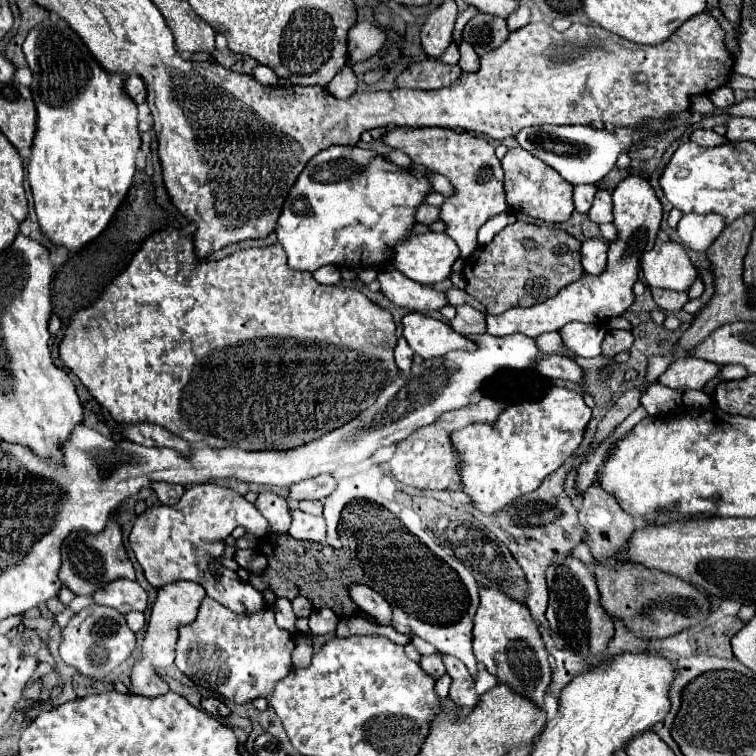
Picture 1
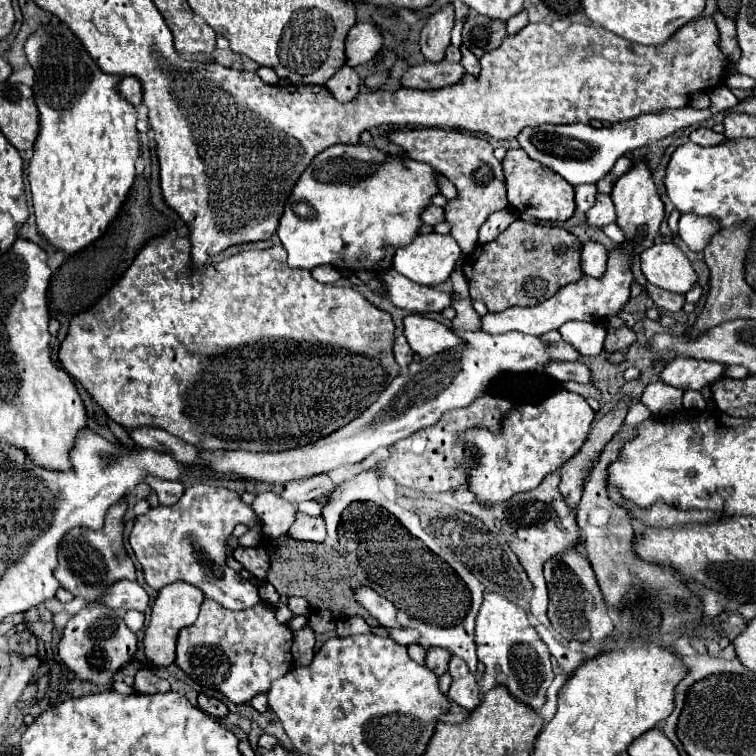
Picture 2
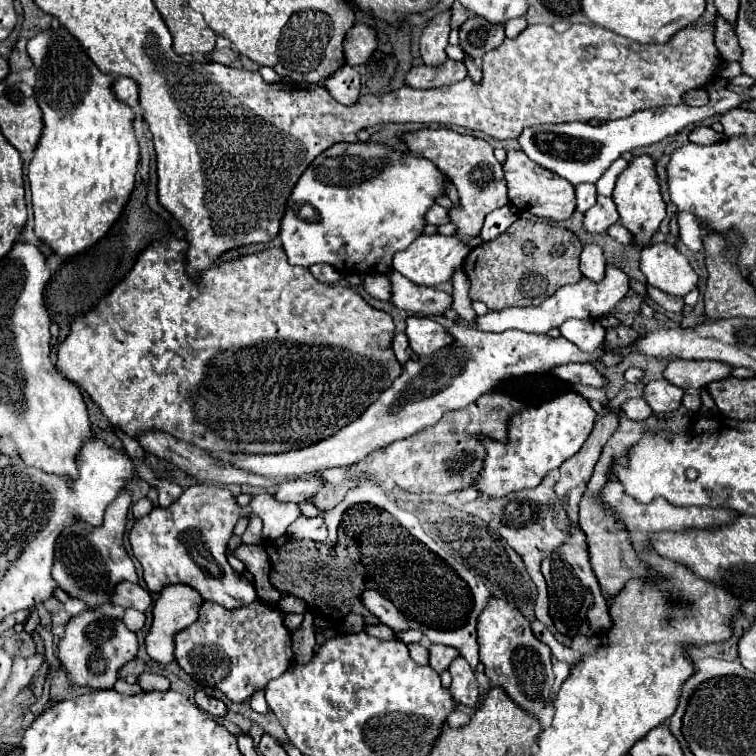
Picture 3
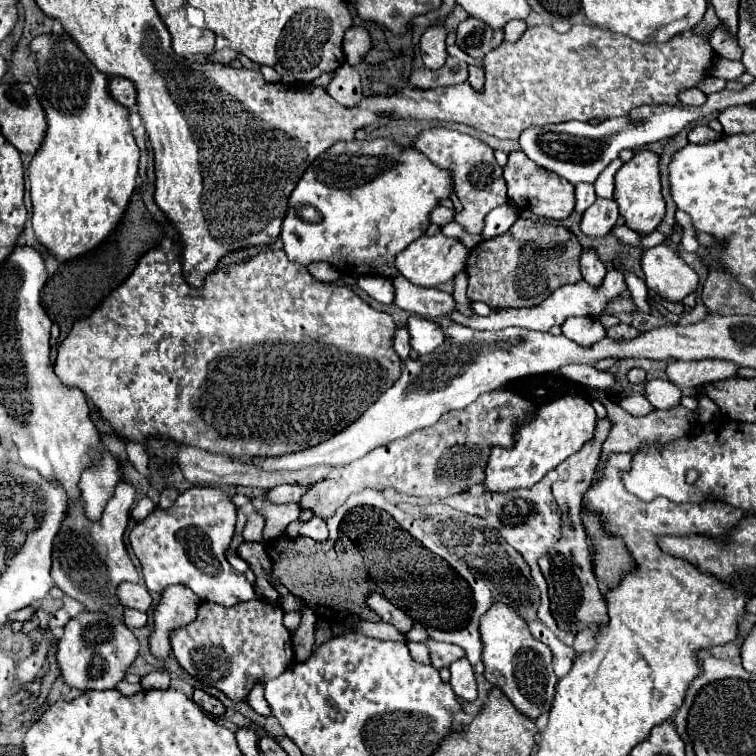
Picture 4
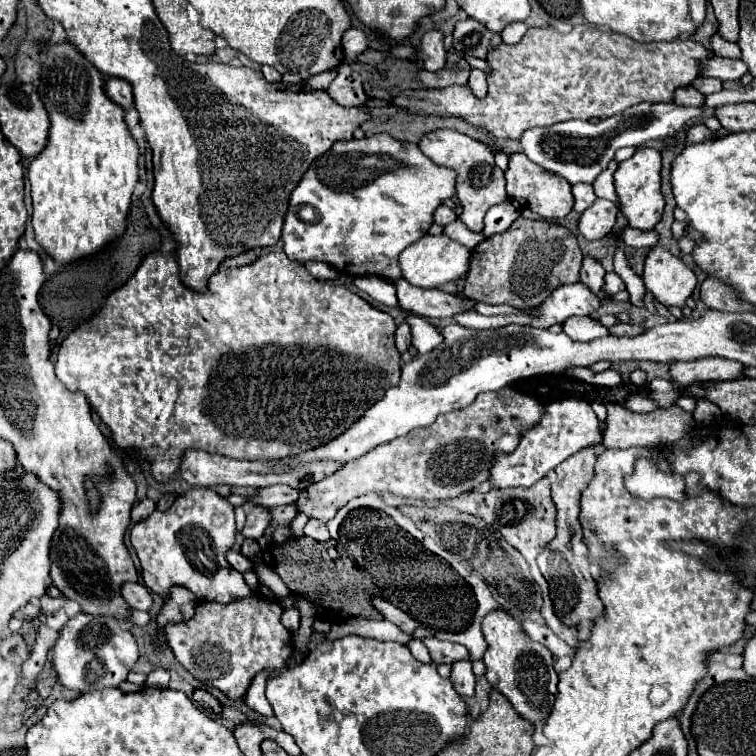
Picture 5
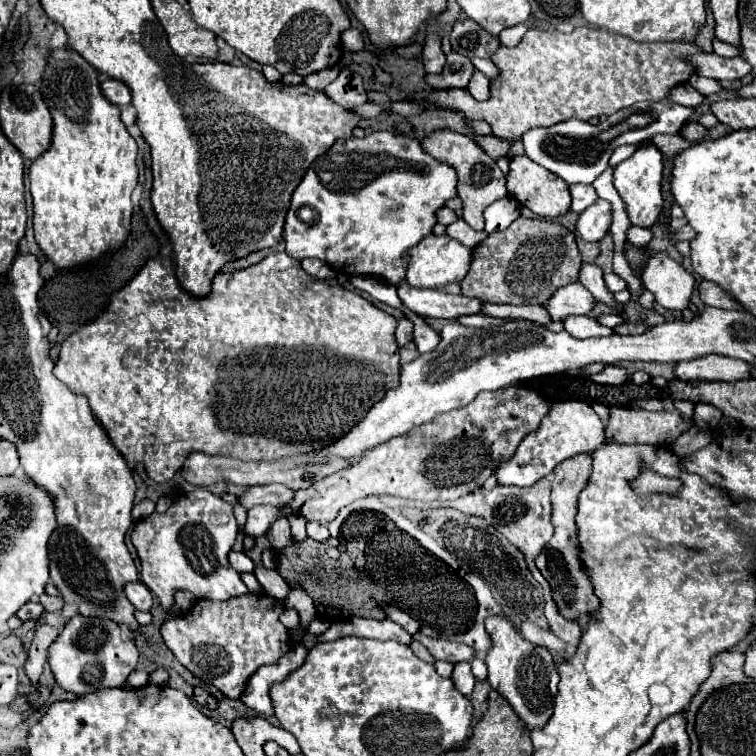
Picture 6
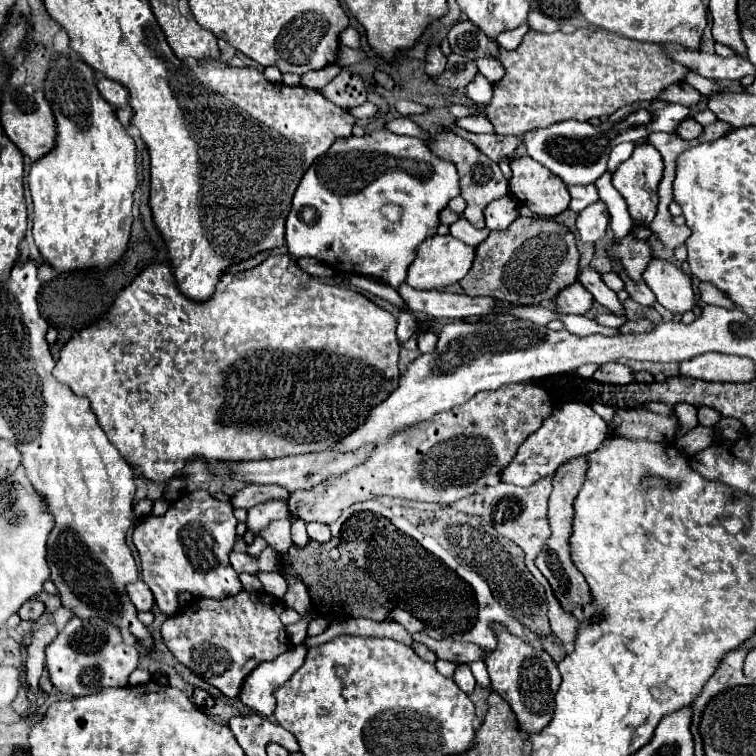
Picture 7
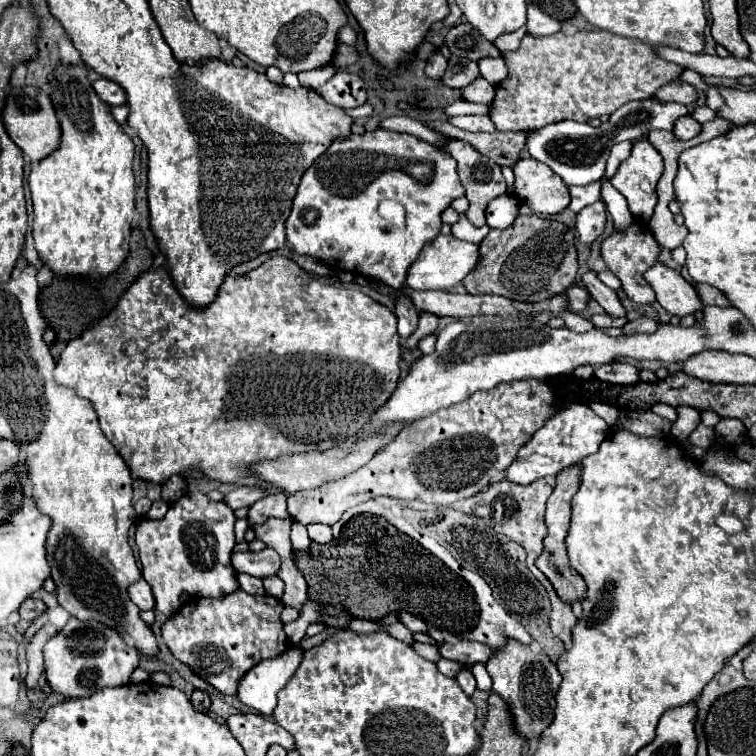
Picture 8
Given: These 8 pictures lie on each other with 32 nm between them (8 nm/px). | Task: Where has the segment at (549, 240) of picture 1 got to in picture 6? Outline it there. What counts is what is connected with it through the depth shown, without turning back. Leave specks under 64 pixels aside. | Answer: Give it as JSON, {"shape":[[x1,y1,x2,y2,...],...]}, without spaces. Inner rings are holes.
{"shape":[[516,218,506,230,490,234,472,250,472,264,460,282,462,294,490,304,544,304,560,286,578,280,582,256,574,234,550,220]]}

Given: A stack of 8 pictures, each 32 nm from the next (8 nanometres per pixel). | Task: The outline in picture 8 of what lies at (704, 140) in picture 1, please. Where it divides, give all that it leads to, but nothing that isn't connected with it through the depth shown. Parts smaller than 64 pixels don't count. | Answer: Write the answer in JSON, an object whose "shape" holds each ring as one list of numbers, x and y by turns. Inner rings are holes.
{"shape":[[688,114,682,120,678,120,676,128,674,128,674,136,678,140,692,140,694,136,698,136,702,132,702,126]]}

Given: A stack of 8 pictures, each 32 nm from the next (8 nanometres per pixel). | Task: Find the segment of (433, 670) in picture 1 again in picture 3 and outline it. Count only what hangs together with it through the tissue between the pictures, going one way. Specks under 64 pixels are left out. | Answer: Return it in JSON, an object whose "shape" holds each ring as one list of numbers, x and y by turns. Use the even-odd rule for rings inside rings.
{"shape":[[432,644,428,650,430,650,428,666,436,668,438,674,442,674,444,670,448,670,450,662,458,656,458,652,454,652,454,648,442,648,440,644]]}

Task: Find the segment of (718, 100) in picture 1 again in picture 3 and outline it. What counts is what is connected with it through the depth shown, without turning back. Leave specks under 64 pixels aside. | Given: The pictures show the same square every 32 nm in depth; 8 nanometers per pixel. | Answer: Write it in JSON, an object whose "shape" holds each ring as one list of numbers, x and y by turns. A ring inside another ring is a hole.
{"shape":[[720,88,720,90,712,90,709,103,700,108,682,104,678,108,646,110,646,112,636,112,626,120,614,120,600,126,590,126,584,122,532,126,532,128,524,128,524,132,518,136,518,142,530,160,556,172,558,176,562,176,564,180,576,186,582,182,596,182,612,166,612,162,618,160,624,152,632,152,636,148,660,142,690,124,698,124,707,117,724,114,740,106,742,102,744,102,744,96,738,96,728,88]]}

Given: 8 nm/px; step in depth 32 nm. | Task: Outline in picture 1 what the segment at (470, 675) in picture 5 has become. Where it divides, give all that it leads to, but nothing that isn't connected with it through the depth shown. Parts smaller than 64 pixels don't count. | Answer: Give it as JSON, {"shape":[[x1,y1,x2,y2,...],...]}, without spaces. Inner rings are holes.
{"shape":[[445,655,442,656,442,662,446,666,446,674,452,678,450,700,470,710,478,702,478,694,474,690,474,678,466,672,466,666,460,660,454,660,452,656]]}

